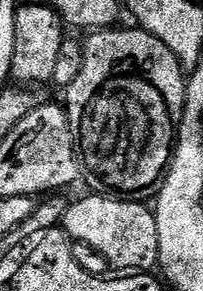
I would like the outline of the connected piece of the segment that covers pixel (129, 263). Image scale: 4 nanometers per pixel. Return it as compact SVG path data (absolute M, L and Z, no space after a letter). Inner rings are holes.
M87 194L87 199L78 199L67 206L62 214L60 224L63 231L75 244L87 243L98 255L103 255L114 267L119 267L122 273L150 273L158 267L158 250L160 237L156 233L156 217L153 210L145 202L129 199L111 199L108 195Z

